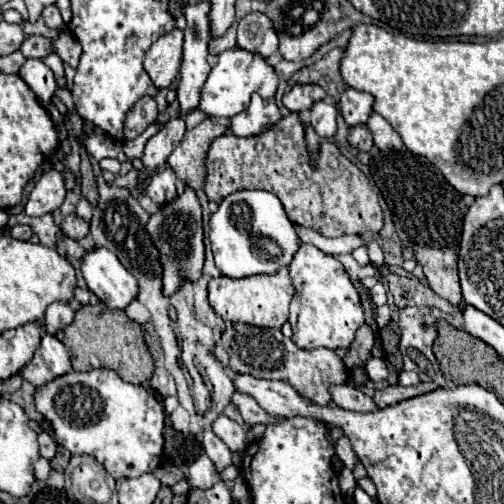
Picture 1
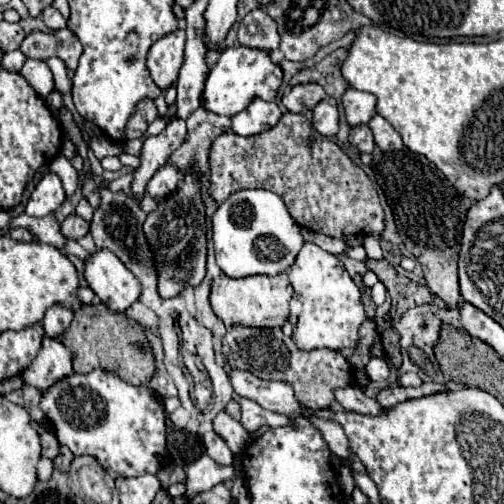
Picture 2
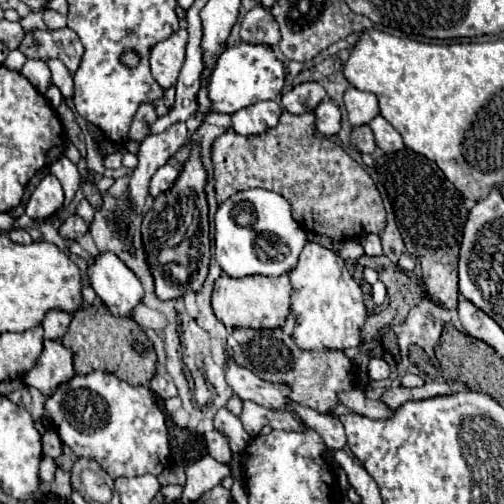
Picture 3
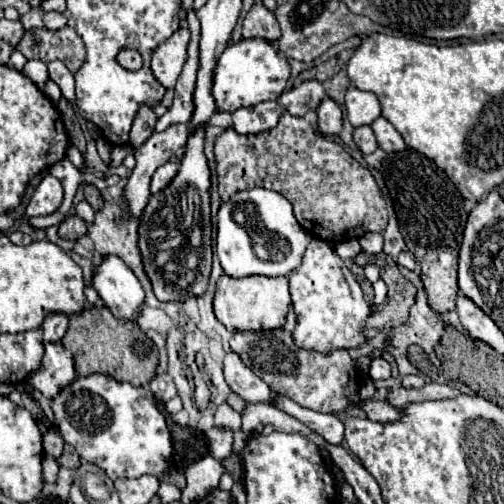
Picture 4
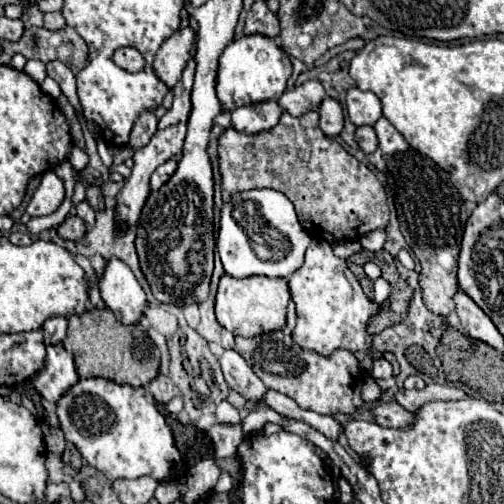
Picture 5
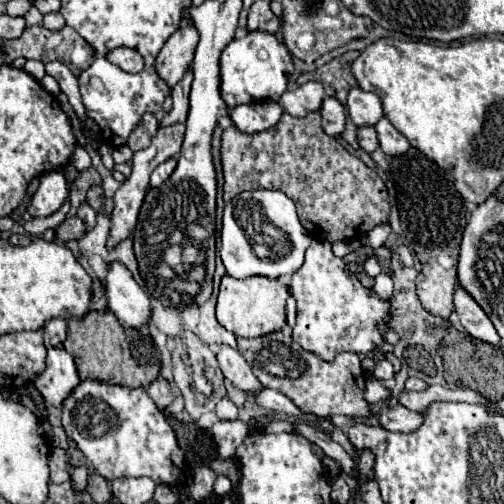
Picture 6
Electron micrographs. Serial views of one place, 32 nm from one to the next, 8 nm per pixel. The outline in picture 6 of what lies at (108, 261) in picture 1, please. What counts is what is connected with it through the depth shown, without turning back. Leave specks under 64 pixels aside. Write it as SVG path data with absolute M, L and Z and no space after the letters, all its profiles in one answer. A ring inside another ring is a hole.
M112 264L104 282L110 310L124 328L142 328L152 314L152 300L122 264Z

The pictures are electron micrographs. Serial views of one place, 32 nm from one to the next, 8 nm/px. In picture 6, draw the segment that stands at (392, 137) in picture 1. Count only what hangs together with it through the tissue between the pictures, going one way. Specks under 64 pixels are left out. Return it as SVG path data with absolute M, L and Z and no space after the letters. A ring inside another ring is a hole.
M384 116L378 120L378 124L374 126L380 138L380 148L388 154L388 156L398 156L398 154L406 154L410 148L410 142L404 134L400 134L392 122Z

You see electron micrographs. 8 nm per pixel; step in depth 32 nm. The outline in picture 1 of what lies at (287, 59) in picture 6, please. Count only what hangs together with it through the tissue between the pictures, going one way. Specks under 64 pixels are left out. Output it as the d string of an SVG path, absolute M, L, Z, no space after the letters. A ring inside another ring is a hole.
M232 48L218 56L218 64L210 70L208 80L202 88L200 96L200 110L210 116L226 116L232 118L242 112L248 104L252 94L260 94L264 100L272 100L280 82L280 74L266 62L264 56L256 52L248 52L244 48Z

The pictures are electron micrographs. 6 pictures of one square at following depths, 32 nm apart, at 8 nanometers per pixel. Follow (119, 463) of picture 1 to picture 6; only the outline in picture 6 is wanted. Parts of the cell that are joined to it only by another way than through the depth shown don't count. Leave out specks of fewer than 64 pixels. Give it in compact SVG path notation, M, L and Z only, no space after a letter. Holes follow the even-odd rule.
M84 380L62 404L62 426L88 462L106 480L148 476L158 486L184 486L188 468L172 426L144 388L126 388Z

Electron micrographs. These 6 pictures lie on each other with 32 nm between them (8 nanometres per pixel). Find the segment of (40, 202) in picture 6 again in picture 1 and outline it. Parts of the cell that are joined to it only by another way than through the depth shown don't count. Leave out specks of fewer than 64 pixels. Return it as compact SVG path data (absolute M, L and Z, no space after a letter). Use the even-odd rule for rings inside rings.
M48 170L34 186L24 212L28 216L50 214L64 202L64 196L66 196L66 188L64 188L62 176L56 170Z

